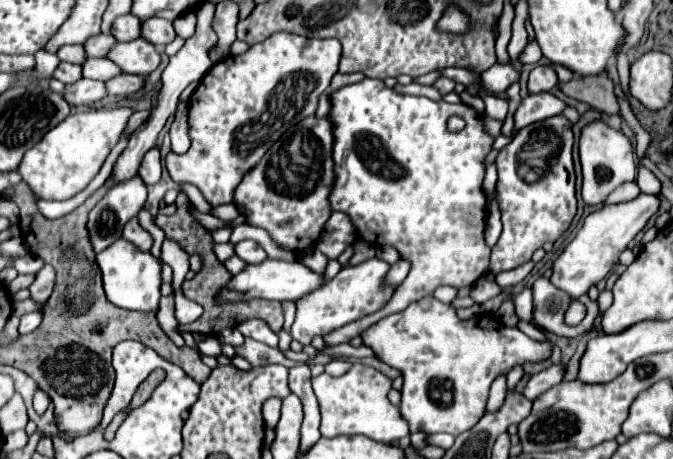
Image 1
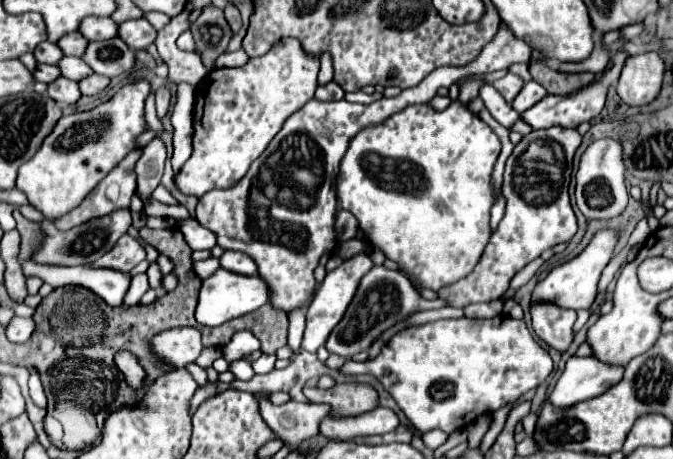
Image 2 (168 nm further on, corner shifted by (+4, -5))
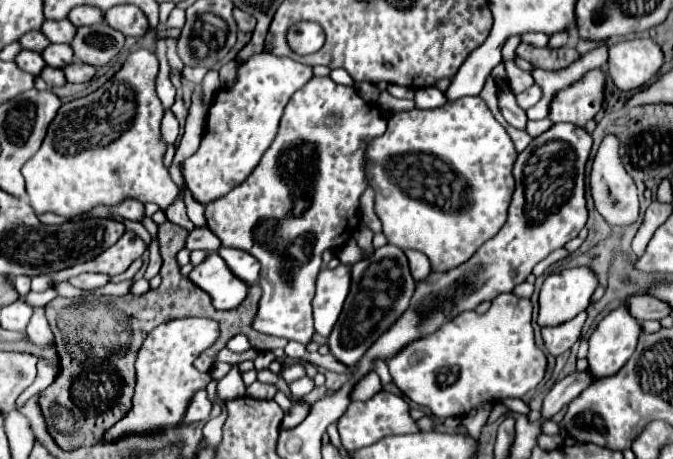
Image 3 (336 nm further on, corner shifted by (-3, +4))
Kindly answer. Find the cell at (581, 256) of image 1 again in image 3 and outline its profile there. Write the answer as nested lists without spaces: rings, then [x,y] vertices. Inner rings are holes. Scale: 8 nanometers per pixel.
[[[586,266],[550,274],[540,290],[538,326],[558,326],[588,308],[598,280]]]

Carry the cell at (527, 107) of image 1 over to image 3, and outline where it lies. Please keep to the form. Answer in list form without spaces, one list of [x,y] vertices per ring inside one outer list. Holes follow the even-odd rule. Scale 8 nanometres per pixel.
[[[604,70],[588,72],[580,82],[558,92],[550,104],[552,122],[570,122],[584,128],[596,116],[604,100]]]

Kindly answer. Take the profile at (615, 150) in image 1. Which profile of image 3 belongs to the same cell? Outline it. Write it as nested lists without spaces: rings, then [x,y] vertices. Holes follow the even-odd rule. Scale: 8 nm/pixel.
[[[606,136],[602,140],[600,150],[596,154],[596,160],[594,160],[594,166],[592,166],[590,184],[592,184],[592,196],[594,196],[596,210],[604,216],[604,220],[610,226],[630,226],[630,224],[634,224],[638,220],[638,216],[640,216],[640,202],[638,202],[636,184],[628,176],[628,172],[624,170],[622,162],[620,162],[618,138],[616,136]]]

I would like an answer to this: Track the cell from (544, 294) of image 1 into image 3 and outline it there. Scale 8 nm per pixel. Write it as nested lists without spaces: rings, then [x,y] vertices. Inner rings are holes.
[[[580,312],[574,320],[564,322],[556,328],[542,328],[542,340],[546,350],[558,358],[560,354],[568,352],[572,348],[572,344],[580,338],[580,330],[586,322],[586,312]]]

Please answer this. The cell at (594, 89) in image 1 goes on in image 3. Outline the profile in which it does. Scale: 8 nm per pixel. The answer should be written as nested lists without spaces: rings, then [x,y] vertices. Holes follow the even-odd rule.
[[[520,44],[516,50],[518,58],[524,58],[528,62],[532,62],[536,68],[544,68],[544,70],[558,70],[558,68],[566,68],[568,64],[572,64],[574,60],[580,58],[580,54],[574,48],[536,48],[530,44]]]

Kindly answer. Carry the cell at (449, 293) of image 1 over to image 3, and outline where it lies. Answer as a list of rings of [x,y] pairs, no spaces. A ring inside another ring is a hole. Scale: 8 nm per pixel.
[[[406,250],[408,262],[410,262],[410,272],[414,280],[424,280],[430,274],[430,262],[426,254],[420,254],[418,250]]]

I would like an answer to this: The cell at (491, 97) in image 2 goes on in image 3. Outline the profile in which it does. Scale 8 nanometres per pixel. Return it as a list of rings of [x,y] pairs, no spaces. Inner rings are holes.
[[[504,90],[504,92],[498,94],[498,98],[500,98],[500,110],[502,110],[506,122],[508,122],[510,126],[518,128],[518,130],[526,130],[528,116],[526,116],[526,112],[524,112],[522,108],[518,108],[514,94],[512,94],[510,90]]]

